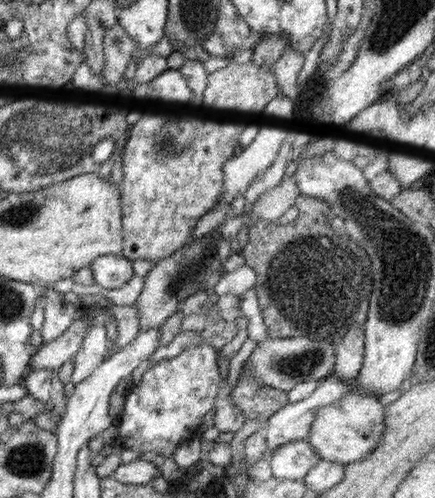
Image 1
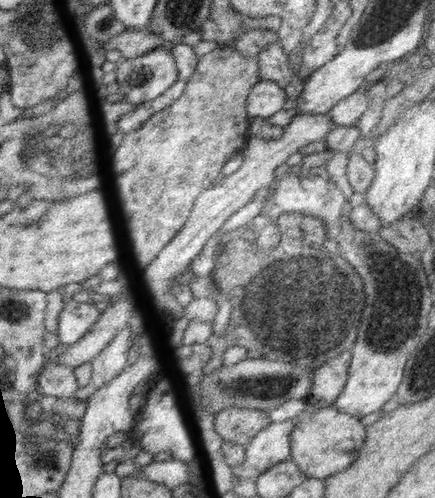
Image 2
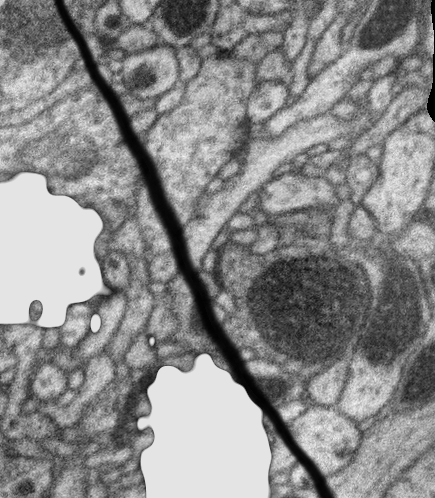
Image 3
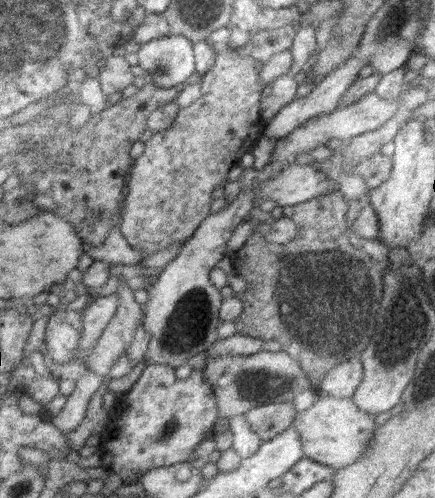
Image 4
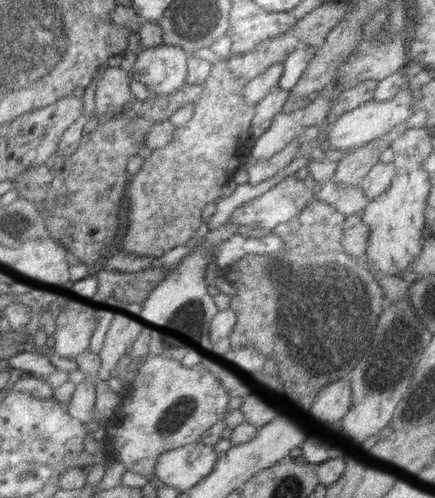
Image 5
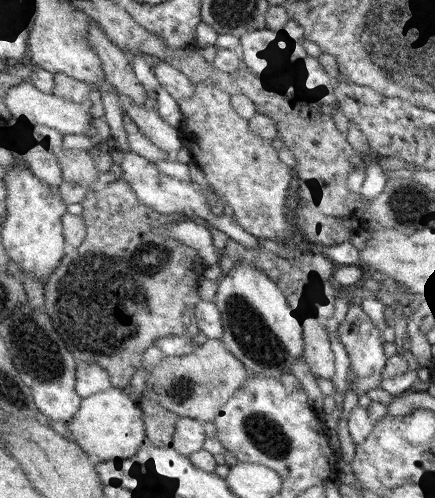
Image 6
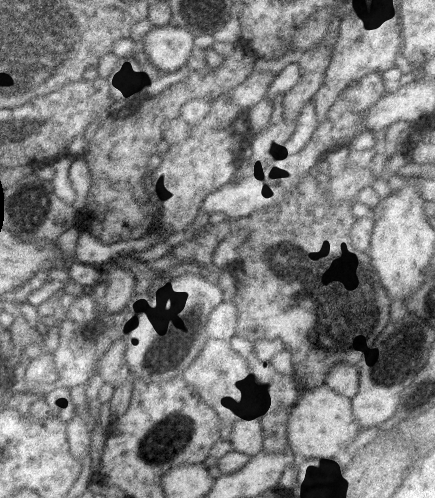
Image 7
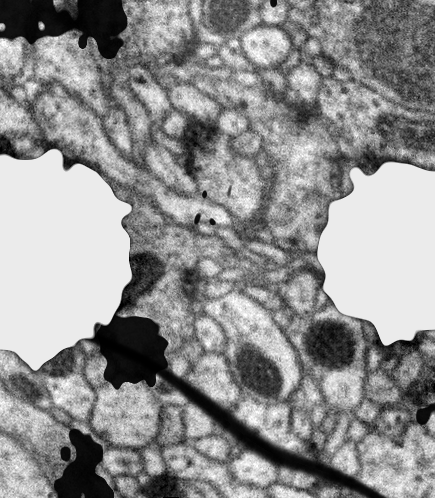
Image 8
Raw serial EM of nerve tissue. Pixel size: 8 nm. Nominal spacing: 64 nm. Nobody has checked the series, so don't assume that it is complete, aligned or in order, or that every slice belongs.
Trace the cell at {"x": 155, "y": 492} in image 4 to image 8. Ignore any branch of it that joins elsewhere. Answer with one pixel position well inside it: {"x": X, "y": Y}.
{"x": 255, "y": 466}

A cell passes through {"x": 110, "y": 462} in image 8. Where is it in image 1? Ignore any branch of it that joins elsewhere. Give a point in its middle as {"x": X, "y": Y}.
{"x": 293, "y": 461}

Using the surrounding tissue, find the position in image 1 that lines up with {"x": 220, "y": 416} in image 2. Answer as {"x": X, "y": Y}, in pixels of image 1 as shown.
{"x": 242, "y": 397}

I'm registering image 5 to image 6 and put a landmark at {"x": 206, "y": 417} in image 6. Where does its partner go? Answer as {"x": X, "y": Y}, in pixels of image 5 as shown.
{"x": 240, "y": 394}

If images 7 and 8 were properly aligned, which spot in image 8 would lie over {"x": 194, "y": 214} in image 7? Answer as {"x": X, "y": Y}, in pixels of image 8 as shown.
{"x": 232, "y": 224}

